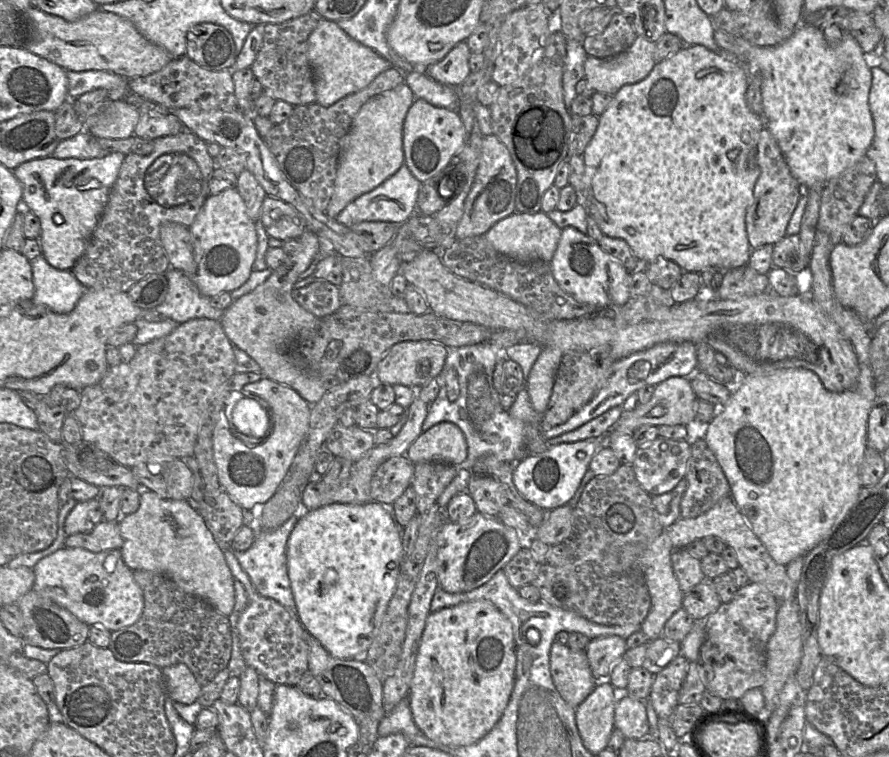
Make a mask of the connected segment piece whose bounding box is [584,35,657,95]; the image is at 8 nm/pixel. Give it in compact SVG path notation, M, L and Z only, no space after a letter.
M638 35L624 52L607 59L588 56L584 63L585 77L595 92L615 95L619 89L645 79L656 60L656 43Z

